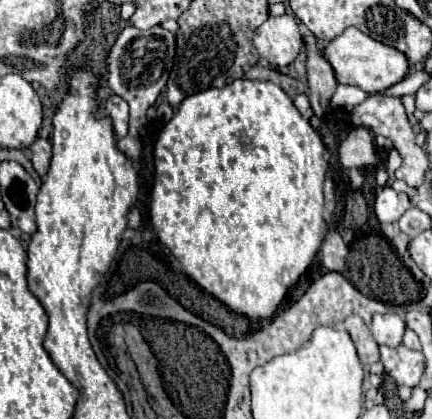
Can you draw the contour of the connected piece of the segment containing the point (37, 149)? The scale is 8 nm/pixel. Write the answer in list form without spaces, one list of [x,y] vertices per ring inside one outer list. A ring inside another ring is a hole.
[[[37,138],[33,144],[31,144],[31,162],[33,162],[33,168],[37,170],[39,176],[45,176],[47,170],[49,170],[49,162],[51,162],[51,140],[49,138]]]

